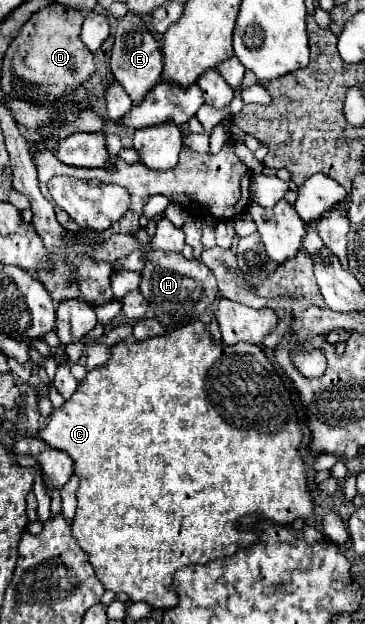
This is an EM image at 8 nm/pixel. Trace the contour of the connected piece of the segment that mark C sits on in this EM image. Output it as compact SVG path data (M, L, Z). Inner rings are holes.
M194 320L182 328L176 328L168 334L154 336L140 342L118 342L110 348L110 360L94 368L86 374L86 378L78 384L78 390L70 400L62 404L62 408L52 410L48 416L48 424L40 430L40 438L56 448L66 452L74 462L74 474L80 478L80 486L76 492L78 508L76 518L72 520L72 538L78 546L88 554L90 564L94 566L96 578L110 592L124 592L130 602L146 602L152 608L170 608L178 604L174 598L172 576L178 568L188 564L206 564L216 558L226 558L234 554L242 546L250 546L256 542L256 534L250 530L238 530L236 522L242 516L260 516L278 524L292 524L294 518L308 518L314 510L312 494L306 486L306 464L298 454L298 444L302 440L302 432L296 418L296 402L298 394L294 394L292 382L280 374L274 364L264 356L262 348L256 344L234 344L226 346L222 342L214 342L206 332L204 324Z

